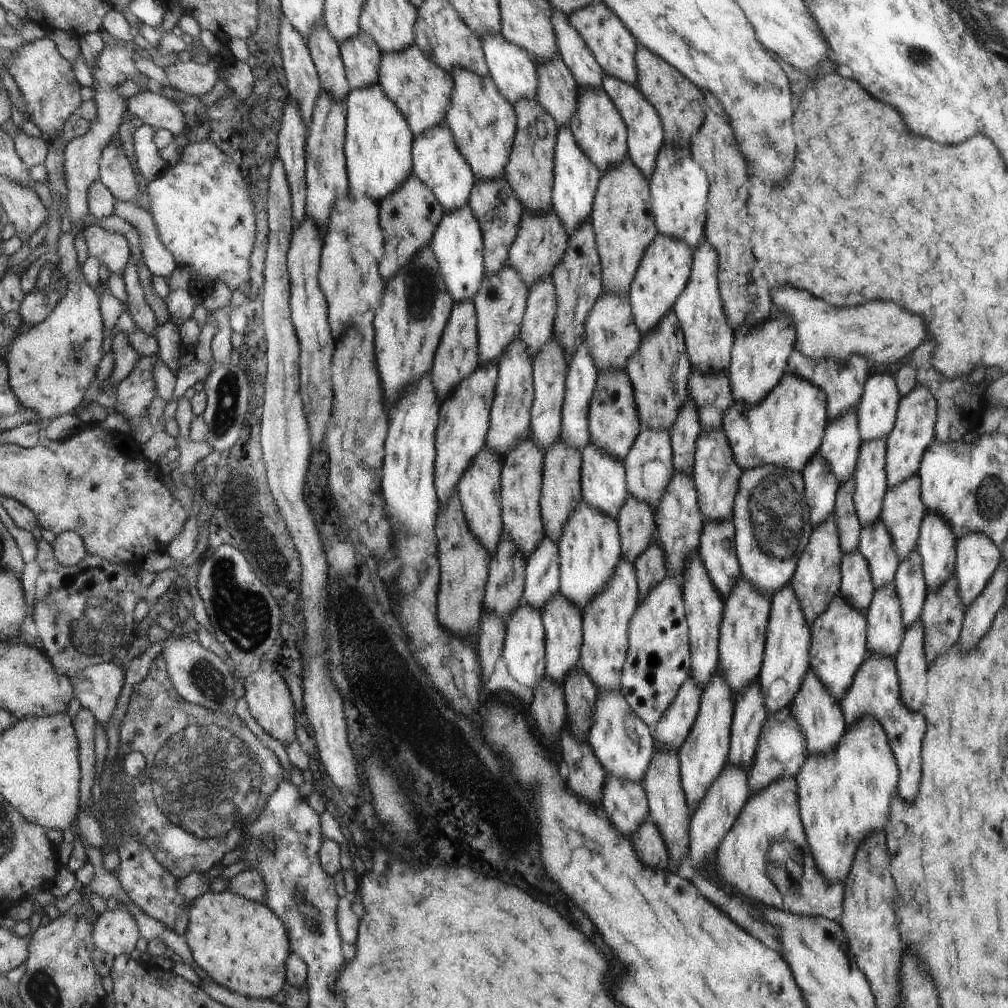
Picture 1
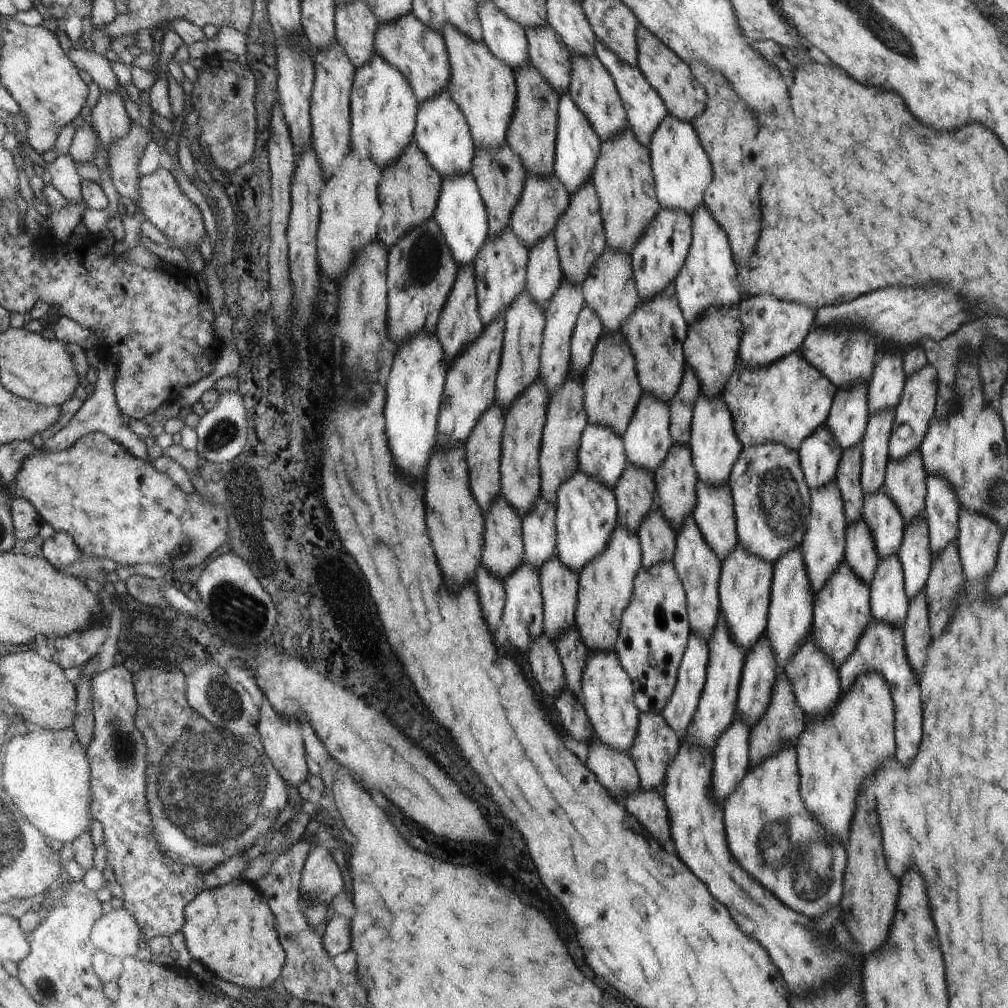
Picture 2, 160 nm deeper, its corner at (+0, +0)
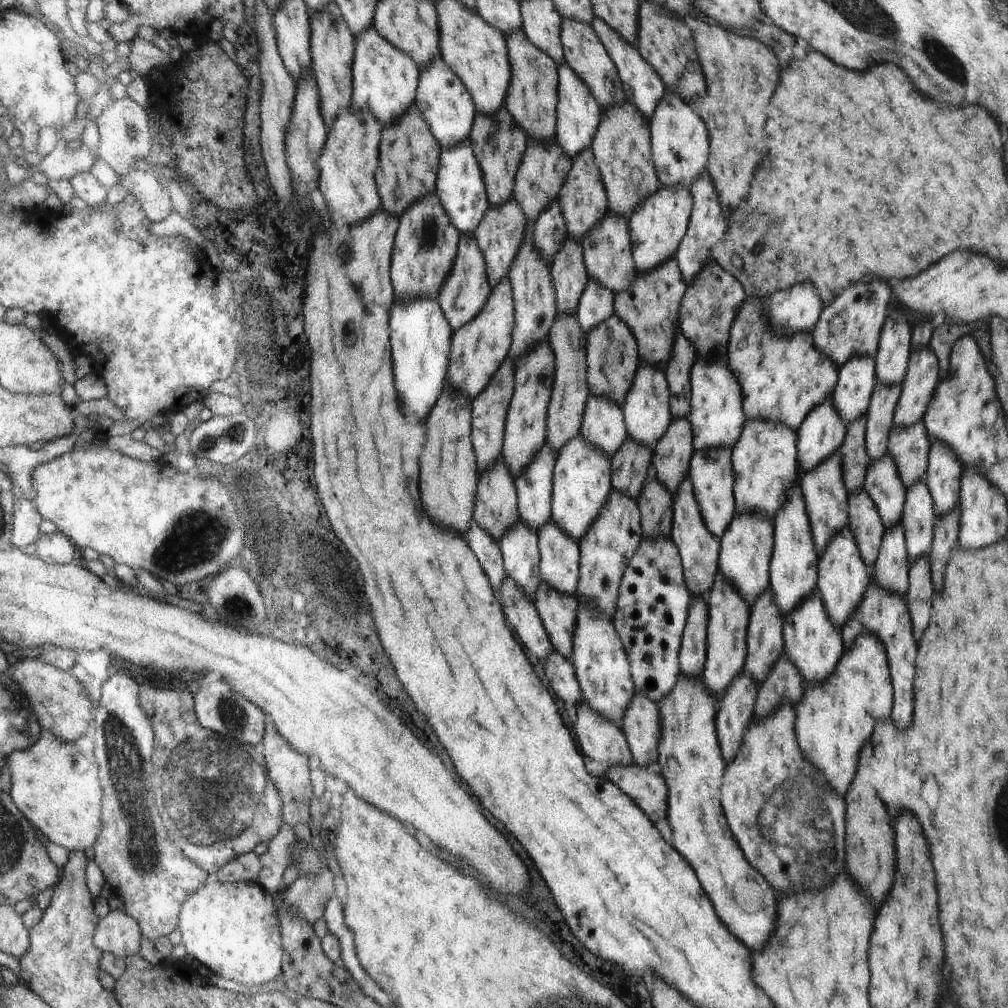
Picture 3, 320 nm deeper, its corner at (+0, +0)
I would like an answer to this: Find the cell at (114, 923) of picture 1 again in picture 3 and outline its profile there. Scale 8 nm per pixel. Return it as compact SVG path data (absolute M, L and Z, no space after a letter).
M120 909L111 910L100 918L99 929L95 930L95 946L104 953L128 960L140 950L139 922Z

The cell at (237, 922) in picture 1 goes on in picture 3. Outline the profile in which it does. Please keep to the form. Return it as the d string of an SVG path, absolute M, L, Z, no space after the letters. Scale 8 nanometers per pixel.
M212 882L204 884L188 902L184 902L184 914L180 914L181 944L188 956L206 973L214 973L225 980L246 985L261 985L274 980L280 974L283 946L280 946L278 912L272 904L272 896L252 882Z

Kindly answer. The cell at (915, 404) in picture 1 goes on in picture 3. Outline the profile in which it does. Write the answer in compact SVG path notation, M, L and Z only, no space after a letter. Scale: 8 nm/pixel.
M929 346L912 352L910 369L902 384L893 426L908 428L923 420L928 402L932 400L938 386L938 360Z

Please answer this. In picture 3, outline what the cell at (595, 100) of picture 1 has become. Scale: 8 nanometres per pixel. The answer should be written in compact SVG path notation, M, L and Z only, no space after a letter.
M563 18L561 44L564 62L572 70L575 70L580 80L588 86L588 90L591 90L596 102L599 102L601 111L624 104L626 95L624 94L622 80L619 78L615 62L612 62L611 56L596 36L595 30L592 30L591 24L578 22L578 20L572 20L572 18Z

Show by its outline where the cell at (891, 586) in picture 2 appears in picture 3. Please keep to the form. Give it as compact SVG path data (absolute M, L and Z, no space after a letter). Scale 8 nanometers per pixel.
M902 526L888 528L878 560L870 568L871 578L884 590L896 592L904 597L909 588L910 567Z

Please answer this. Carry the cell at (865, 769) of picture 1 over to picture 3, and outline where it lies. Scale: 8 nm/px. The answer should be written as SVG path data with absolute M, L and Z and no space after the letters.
M860 634L836 666L836 672L820 684L804 686L801 699L794 706L796 738L805 759L814 763L824 773L831 787L841 794L842 798L850 788L856 774L860 749L872 734L874 727L879 724L879 720L891 716L894 708L894 692L890 663L887 661L884 644L872 634Z

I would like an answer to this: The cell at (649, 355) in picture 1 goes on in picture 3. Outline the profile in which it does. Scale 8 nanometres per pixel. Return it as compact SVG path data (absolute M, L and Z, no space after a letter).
M674 257L646 274L638 273L628 290L614 295L615 314L631 328L632 334L638 340L639 358L644 364L664 370L668 368L676 331L679 330L680 306L686 293L687 283L683 281L679 262Z

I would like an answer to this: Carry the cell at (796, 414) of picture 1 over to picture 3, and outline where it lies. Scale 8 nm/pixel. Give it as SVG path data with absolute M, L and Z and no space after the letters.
M766 297L744 300L730 328L726 364L740 384L747 420L774 420L790 430L798 430L814 408L831 398L838 385L840 367L816 350L810 333L776 334L766 318L764 304Z

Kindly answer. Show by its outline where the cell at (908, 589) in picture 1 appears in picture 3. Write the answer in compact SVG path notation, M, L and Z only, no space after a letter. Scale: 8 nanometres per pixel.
M924 478L907 488L905 496L900 525L904 530L908 562L914 564L931 552L936 514Z

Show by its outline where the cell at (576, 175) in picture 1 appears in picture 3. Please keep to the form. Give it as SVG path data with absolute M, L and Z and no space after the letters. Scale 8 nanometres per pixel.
M562 62L558 67L559 72L559 105L558 105L558 136L555 141L560 148L574 160L574 156L580 156L584 150L591 148L594 136L600 126L601 110L599 102L596 102L588 86L580 80L575 70Z

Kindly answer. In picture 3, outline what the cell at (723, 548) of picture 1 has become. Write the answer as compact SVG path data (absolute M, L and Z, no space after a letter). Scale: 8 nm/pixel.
M714 448L706 452L695 452L691 460L689 474L692 490L695 492L696 502L699 504L700 516L706 529L712 536L722 539L727 533L728 526L735 520L735 476L731 466L730 448Z

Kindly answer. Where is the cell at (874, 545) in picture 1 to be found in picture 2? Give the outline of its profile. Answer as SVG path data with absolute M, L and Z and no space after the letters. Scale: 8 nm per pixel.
M886 486L863 498L861 516L867 522L876 548L880 554L880 562L899 549L903 539L905 520L896 503L886 494Z

